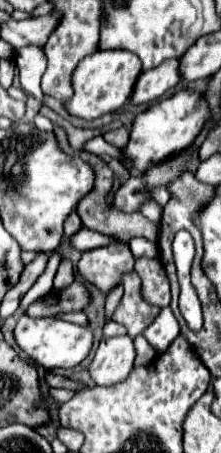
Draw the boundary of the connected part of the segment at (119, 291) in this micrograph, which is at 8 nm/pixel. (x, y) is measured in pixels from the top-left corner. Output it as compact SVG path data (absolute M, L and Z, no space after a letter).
M121 285L115 287L113 291L109 291L109 295L107 295L107 319L113 319L113 313L119 307L121 297L123 297L123 287Z

